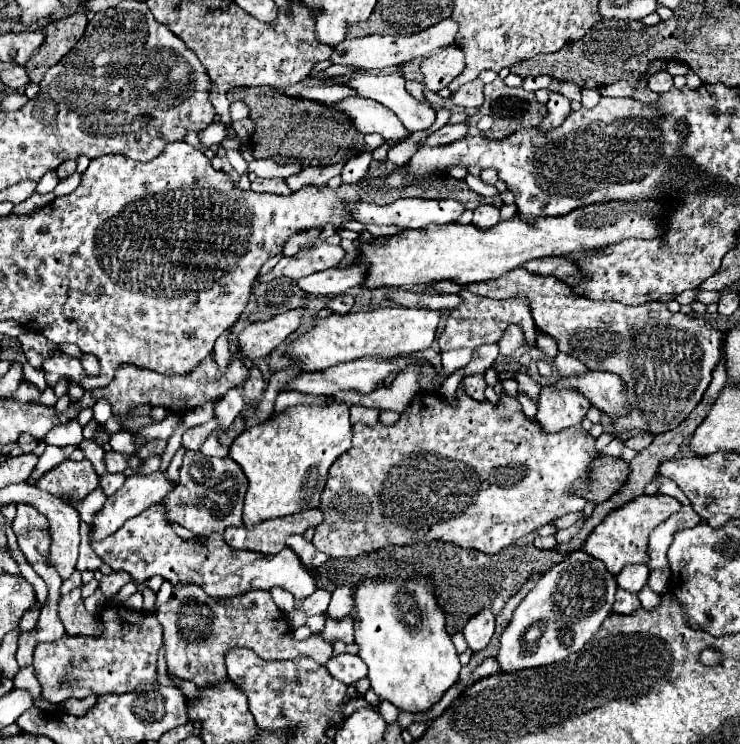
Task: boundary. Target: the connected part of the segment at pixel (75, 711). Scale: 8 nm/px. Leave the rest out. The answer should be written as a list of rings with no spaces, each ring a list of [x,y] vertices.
[[[90,696],[90,698],[84,698],[84,700],[66,700],[62,704],[62,708],[72,716],[82,716],[96,704],[96,700],[98,700],[98,696]]]

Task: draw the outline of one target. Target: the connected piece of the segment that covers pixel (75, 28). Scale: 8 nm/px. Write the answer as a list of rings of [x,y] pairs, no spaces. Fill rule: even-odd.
[[[78,12],[72,14],[70,18],[50,22],[50,26],[44,28],[46,42],[42,44],[42,50],[38,50],[38,54],[34,54],[30,62],[26,62],[26,70],[34,84],[40,84],[46,70],[54,66],[54,62],[60,62],[68,54],[68,50],[74,48],[74,42],[82,38],[86,24],[88,24],[86,14]]]

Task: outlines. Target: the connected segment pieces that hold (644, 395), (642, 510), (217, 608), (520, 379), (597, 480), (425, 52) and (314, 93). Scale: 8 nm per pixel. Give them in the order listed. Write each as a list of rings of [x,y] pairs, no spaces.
[[[524,268],[510,270],[510,274],[494,282],[474,282],[466,286],[444,280],[436,284],[436,290],[446,294],[458,294],[462,288],[488,298],[526,294],[538,330],[556,338],[562,352],[576,356],[590,370],[622,376],[628,386],[632,410],[630,416],[614,420],[618,432],[640,428],[662,434],[676,428],[700,402],[712,380],[712,370],[720,360],[720,332],[716,328],[704,326],[704,320],[684,312],[672,314],[660,302],[628,306],[614,300],[590,300],[554,276],[530,274]]]
[[[664,494],[638,496],[636,500],[628,502],[626,506],[614,510],[600,526],[596,526],[594,532],[588,536],[588,540],[584,542],[584,550],[590,556],[602,560],[606,564],[608,572],[614,576],[618,576],[622,572],[622,568],[628,564],[648,564],[648,560],[650,560],[650,556],[648,556],[650,532],[680,510],[682,510],[682,504],[672,496],[664,496]]]
[[[182,584],[174,590],[172,598],[162,604],[156,610],[158,622],[164,628],[164,650],[166,650],[166,664],[168,664],[168,672],[172,676],[190,680],[202,688],[210,688],[210,686],[218,686],[218,682],[226,680],[226,666],[224,666],[224,654],[234,648],[234,646],[244,646],[254,650],[260,658],[266,660],[294,660],[298,656],[312,656],[318,664],[326,664],[332,656],[332,646],[328,642],[322,642],[322,638],[316,638],[316,634],[312,634],[312,638],[306,640],[296,640],[292,636],[288,618],[278,610],[278,606],[274,604],[269,591],[264,590],[249,591],[246,594],[238,594],[232,598],[210,598],[206,596],[204,588],[196,586],[196,584]]]
[[[516,372],[516,382],[518,382],[518,386],[520,386],[520,390],[522,392],[526,392],[534,402],[536,402],[536,398],[538,398],[538,390],[540,390],[540,384],[528,374],[528,372]]]
[[[602,456],[594,462],[594,484],[582,486],[582,494],[590,502],[604,502],[614,496],[628,480],[630,462],[614,456]]]
[[[446,18],[418,34],[412,34],[412,36],[366,36],[366,38],[356,38],[356,40],[342,40],[338,44],[338,48],[334,48],[332,56],[330,56],[330,62],[332,64],[342,64],[342,66],[354,66],[354,68],[362,68],[362,70],[382,70],[386,66],[394,66],[394,64],[404,64],[408,60],[414,60],[414,58],[426,58],[430,56],[436,48],[442,48],[442,46],[450,46],[454,44],[454,38],[456,38],[456,32],[458,32],[458,24],[456,20],[452,22],[452,18]]]
[[[330,82],[330,84],[324,84],[320,88],[304,88],[300,92],[300,98],[318,98],[318,102],[326,102],[326,104],[340,102],[346,96],[358,96],[358,92],[354,88],[350,88],[350,86],[346,88],[340,82]]]

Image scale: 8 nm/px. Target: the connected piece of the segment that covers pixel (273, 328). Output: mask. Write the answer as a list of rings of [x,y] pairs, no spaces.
[[[294,308],[294,310],[274,316],[270,320],[252,322],[238,334],[240,348],[248,354],[250,360],[270,354],[300,326],[304,312],[306,312],[304,308]]]

